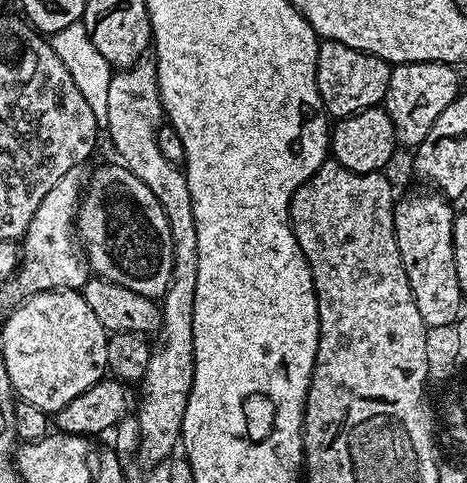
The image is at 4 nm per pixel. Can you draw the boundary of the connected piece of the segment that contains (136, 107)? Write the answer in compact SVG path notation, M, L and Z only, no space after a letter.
M149 58L139 59L133 67L115 70L110 77L108 85L108 121L104 124L104 131L110 134L110 143L114 151L119 155L121 166L126 167L148 189L156 201L160 201L160 209L164 209L164 217L168 217L168 229L172 229L172 249L174 261L172 263L172 277L166 290L166 294L160 300L162 308L162 330L160 338L151 350L148 361L148 373L140 384L140 394L136 399L136 422L138 425L138 437L140 440L140 452L147 459L147 464L158 465L166 458L173 447L179 446L182 437L182 418L184 409L188 405L188 397L192 389L192 377L194 376L194 346L192 345L192 305L196 305L196 273L200 273L198 264L198 250L196 249L196 217L192 213L192 193L188 193L188 181L186 172L179 164L168 161L164 153L160 151L158 144L158 129L163 126L164 112L162 98L158 88L158 69Z

